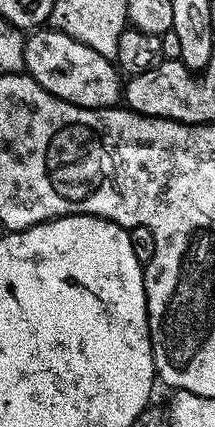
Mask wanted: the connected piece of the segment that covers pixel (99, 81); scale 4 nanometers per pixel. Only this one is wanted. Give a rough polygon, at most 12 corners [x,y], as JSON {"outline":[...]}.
{"outline":[[50,26],[26,37],[23,66],[49,94],[114,108],[121,72]]}

